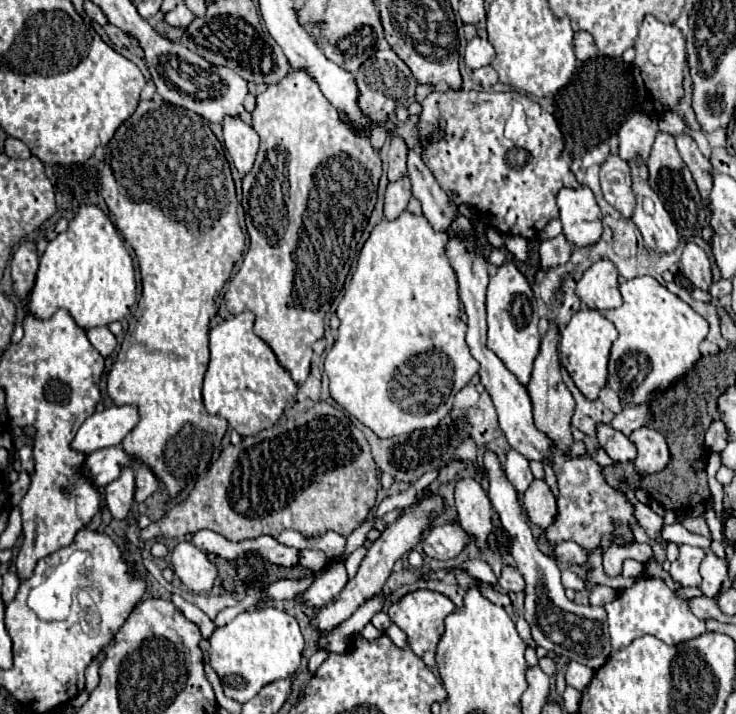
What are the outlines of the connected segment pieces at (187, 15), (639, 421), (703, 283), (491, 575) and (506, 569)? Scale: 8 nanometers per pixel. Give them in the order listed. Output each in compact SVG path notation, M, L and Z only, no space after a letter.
M179 4L175 10L171 10L171 12L165 14L165 22L171 24L171 26L175 26L175 28L185 28L185 26L189 26L193 18L195 18L193 12L191 12L185 4Z
M633 406L633 408L623 408L609 422L609 426L629 436L631 432L645 426L645 424L649 424L649 422L651 422L651 410L647 406Z
M687 242L683 246L681 268L693 286L697 286L701 290L709 290L709 286L711 286L711 262L709 262L707 254L703 252L703 248L699 248L695 242Z
M467 560L465 564L459 564L459 568L465 568L471 576L485 584L497 584L497 576L485 560Z
M503 566L503 568L501 568L499 586L501 586L503 590L509 590L509 592L523 592L523 590L525 590L523 576L517 572L515 566Z

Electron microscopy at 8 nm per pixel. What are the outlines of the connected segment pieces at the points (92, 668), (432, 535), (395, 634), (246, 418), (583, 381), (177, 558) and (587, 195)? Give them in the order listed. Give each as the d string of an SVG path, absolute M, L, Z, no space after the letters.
M93 658L91 664L87 666L85 678L87 678L87 684L85 684L87 686L87 692L91 692L99 684L99 660L97 658Z
M457 522L433 526L421 540L425 556L437 560L453 560L457 554L461 554L467 542L471 542L471 536Z
M389 626L387 630L385 630L385 634L395 642L395 646L399 646L399 648L407 648L407 636L397 628L397 626Z
M251 312L237 314L229 320L223 320L209 332L209 348L211 348L211 360L205 372L203 382L203 406L209 414L221 416L229 422L229 426L239 432L239 436L255 436L265 428L271 428L285 412L287 404L295 400L297 386L291 374L279 366L279 360L275 358L275 352L253 332L253 320L255 316Z
M581 308L577 314L573 314L569 324L561 332L561 344L559 344L561 360L567 366L571 380L587 400L597 400L599 390L607 384L609 348L615 338L617 338L615 326L599 310L591 308Z
M179 542L171 554L171 562L175 574L191 592L207 592L213 588L217 568L209 562L207 554L191 542Z
M587 186L563 188L557 194L565 238L575 246L595 244L601 236L601 210Z

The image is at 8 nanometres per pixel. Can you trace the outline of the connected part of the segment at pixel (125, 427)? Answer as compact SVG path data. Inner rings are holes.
M109 406L103 412L91 414L71 440L71 450L91 454L95 450L117 446L139 422L133 406Z

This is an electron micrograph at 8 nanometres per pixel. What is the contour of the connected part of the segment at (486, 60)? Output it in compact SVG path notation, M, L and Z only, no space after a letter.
M475 36L471 42L467 42L467 48L465 48L465 64L469 68L473 68L473 70L475 68L483 68L483 66L491 64L493 58L495 58L495 50L489 44L489 40Z

